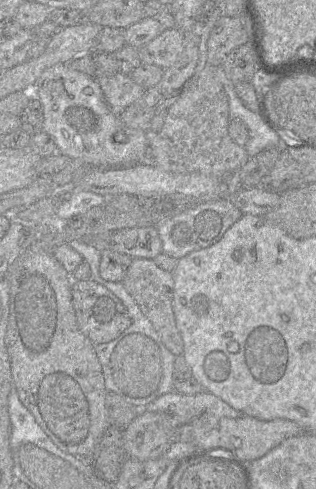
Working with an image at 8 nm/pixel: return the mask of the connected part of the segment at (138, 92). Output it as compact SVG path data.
M116 73L96 79L108 106L117 115L139 100L147 90L134 82L129 73Z

